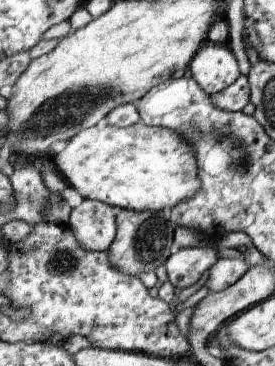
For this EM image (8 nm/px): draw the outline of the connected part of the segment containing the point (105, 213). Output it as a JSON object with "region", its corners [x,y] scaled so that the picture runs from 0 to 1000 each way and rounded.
{"region":[[[305,544],[255,577],[244,617],[327,689],[382,689],[422,645],[418,571],[360,546]]]}

